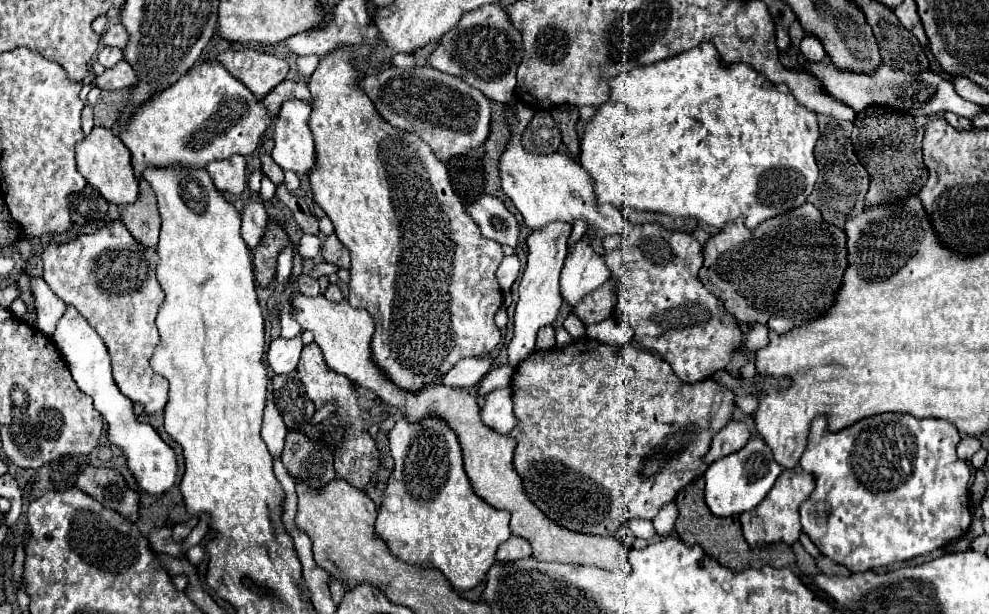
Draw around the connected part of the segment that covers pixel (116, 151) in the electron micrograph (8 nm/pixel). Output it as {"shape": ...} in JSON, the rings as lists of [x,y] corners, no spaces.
{"shape":[[[94,127],[88,137],[76,147],[78,171],[84,175],[88,185],[92,185],[100,195],[118,207],[126,207],[138,199],[138,181],[132,169],[132,155],[128,147],[118,139],[118,135],[108,127]]]}

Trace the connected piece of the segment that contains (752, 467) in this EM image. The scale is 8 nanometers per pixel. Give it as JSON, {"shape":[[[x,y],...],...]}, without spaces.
{"shape":[[[752,437],[740,451],[726,455],[708,467],[708,471],[704,473],[706,505],[718,517],[750,511],[766,497],[766,493],[772,489],[780,473],[782,473],[782,467],[774,461],[770,447],[760,437]]]}

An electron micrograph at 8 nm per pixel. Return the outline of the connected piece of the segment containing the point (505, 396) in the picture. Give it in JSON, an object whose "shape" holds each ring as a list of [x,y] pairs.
{"shape":[[[510,387],[496,389],[496,391],[488,393],[486,405],[482,407],[480,415],[482,415],[482,421],[490,429],[494,429],[500,435],[508,435],[518,425],[518,419],[514,415]]]}

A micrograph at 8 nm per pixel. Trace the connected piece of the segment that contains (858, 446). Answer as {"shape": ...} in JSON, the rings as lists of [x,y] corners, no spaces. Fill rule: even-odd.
{"shape":[[[882,413],[866,417],[838,433],[828,431],[826,415],[814,419],[808,449],[800,459],[800,467],[812,473],[816,481],[816,489],[800,507],[802,531],[820,553],[846,565],[852,573],[908,561],[964,537],[972,521],[968,507],[970,467],[956,457],[958,443],[958,429],[942,419]]]}

